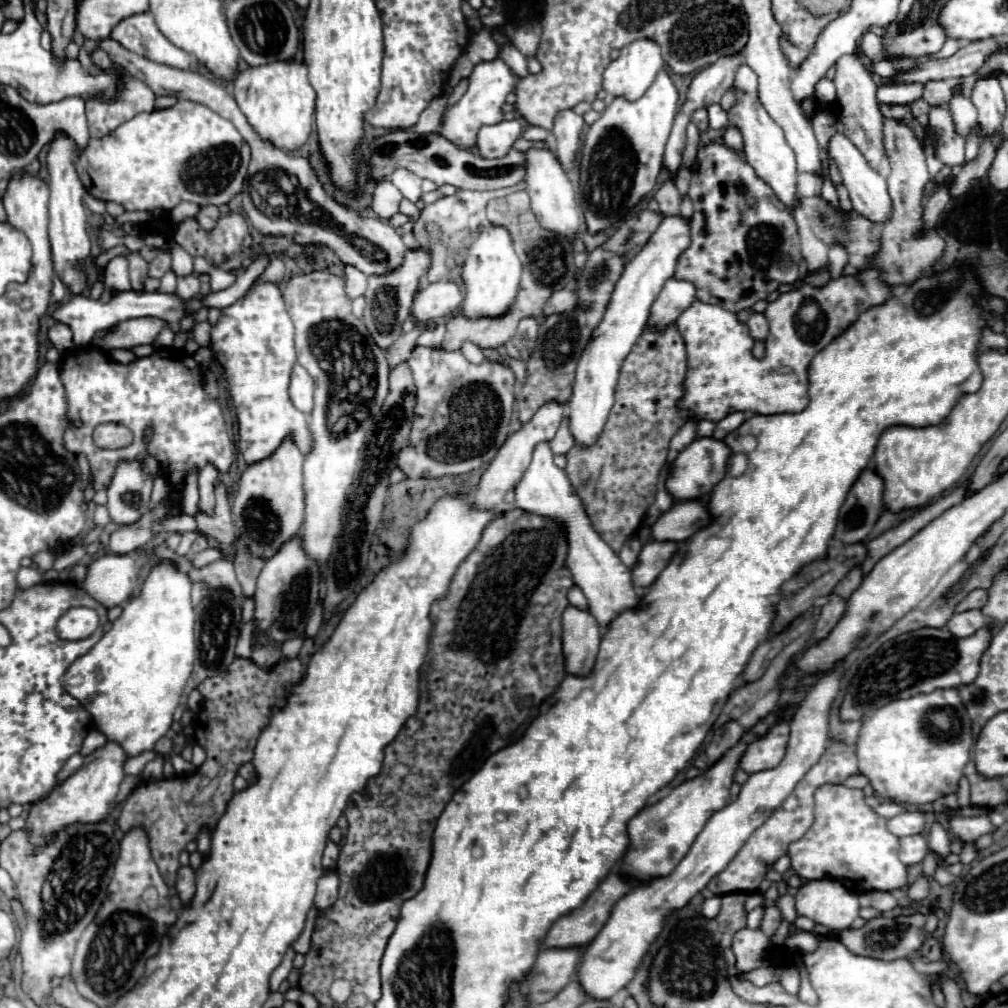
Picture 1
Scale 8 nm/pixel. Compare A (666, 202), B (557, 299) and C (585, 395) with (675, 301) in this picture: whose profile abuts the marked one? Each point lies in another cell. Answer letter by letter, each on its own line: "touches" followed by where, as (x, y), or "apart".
A: apart
B: apart
C: touches (657, 297)

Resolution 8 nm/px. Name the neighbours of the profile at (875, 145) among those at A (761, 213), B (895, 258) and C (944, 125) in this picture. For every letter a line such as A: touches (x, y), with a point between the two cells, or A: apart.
A: apart
B: touches (883, 139)
C: apart

